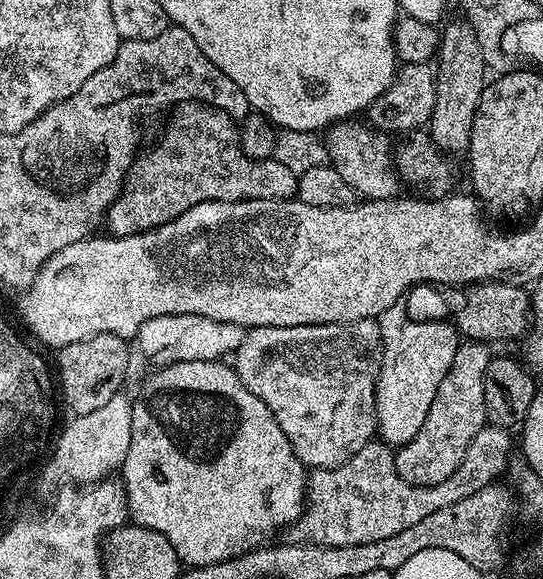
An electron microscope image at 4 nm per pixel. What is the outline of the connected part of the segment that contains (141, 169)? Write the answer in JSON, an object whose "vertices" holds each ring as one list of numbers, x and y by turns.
{"vertices":[[189,102,179,105,171,116,164,137,128,169,120,197,109,206,106,228,111,235,161,228,207,200,291,200,296,196,298,176,276,159,252,159,244,153,237,121,222,110]]}

